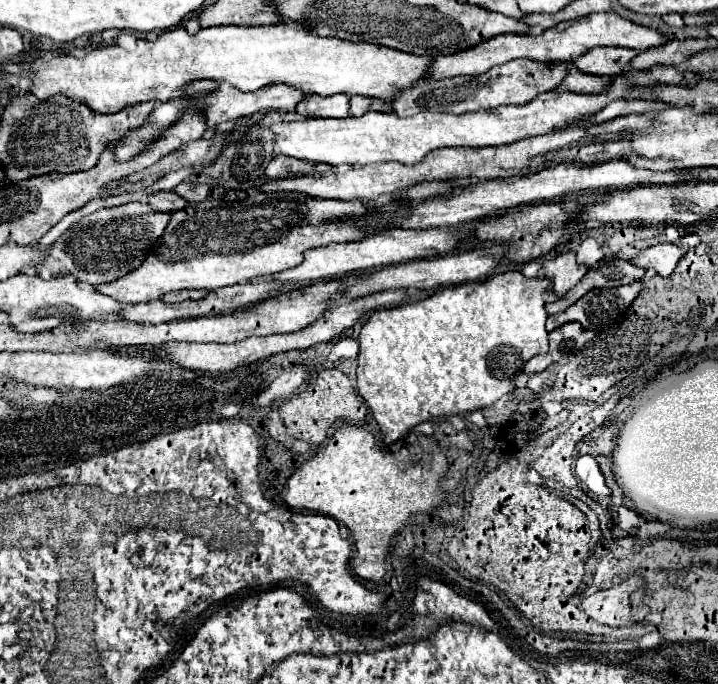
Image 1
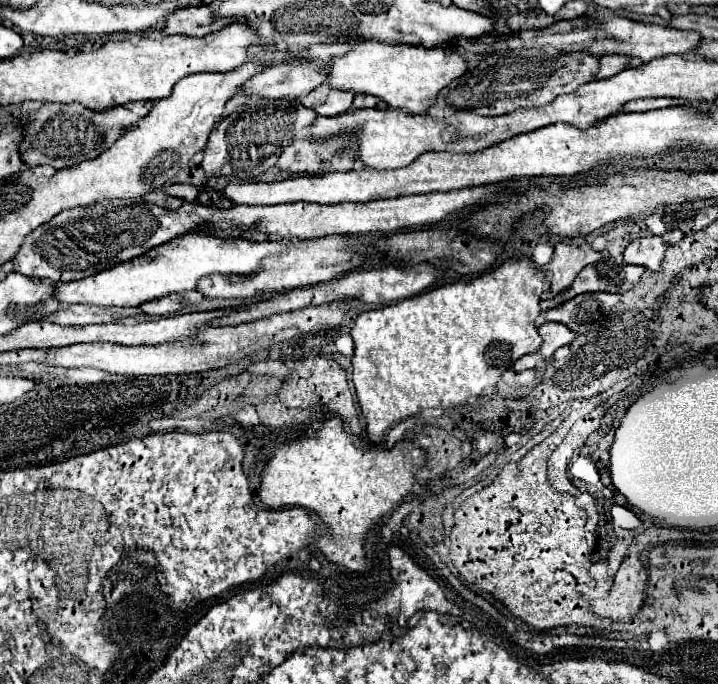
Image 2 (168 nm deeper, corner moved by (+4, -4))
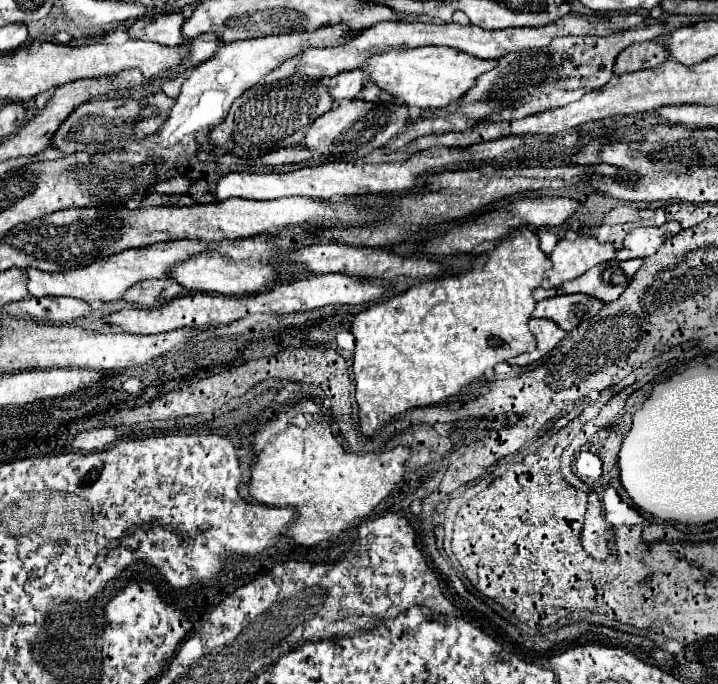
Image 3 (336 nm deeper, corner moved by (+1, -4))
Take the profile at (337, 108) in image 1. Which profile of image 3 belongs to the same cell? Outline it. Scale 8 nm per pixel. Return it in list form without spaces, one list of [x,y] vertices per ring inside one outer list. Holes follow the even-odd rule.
[[[361,69],[343,71],[341,75],[331,77],[329,91],[331,91],[335,101],[339,101],[339,99],[355,99],[363,89],[363,81],[365,81],[365,73]]]

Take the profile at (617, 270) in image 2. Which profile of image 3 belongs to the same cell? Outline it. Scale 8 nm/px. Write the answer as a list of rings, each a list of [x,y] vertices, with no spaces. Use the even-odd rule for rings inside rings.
[[[613,259],[609,263],[599,263],[597,267],[589,269],[579,279],[563,283],[561,287],[555,287],[555,289],[537,287],[533,291],[533,299],[541,301],[541,299],[557,297],[557,295],[567,295],[567,293],[583,293],[603,303],[611,303],[625,291],[635,271],[641,267],[641,263],[643,259],[629,259],[629,261]]]

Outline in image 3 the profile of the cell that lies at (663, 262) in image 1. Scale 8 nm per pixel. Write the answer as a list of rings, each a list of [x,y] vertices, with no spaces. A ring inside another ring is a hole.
[[[667,221],[659,227],[639,227],[639,229],[633,229],[627,237],[625,237],[625,243],[623,247],[619,249],[617,253],[617,259],[619,261],[627,261],[627,259],[645,259],[649,255],[653,255],[657,251],[657,247],[673,237],[675,233],[681,231],[681,225],[677,221]]]

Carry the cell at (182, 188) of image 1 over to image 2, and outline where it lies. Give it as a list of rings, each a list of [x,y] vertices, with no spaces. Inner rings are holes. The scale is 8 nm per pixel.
[[[168,185],[166,193],[184,201],[196,201],[198,197],[198,189],[194,185]]]

